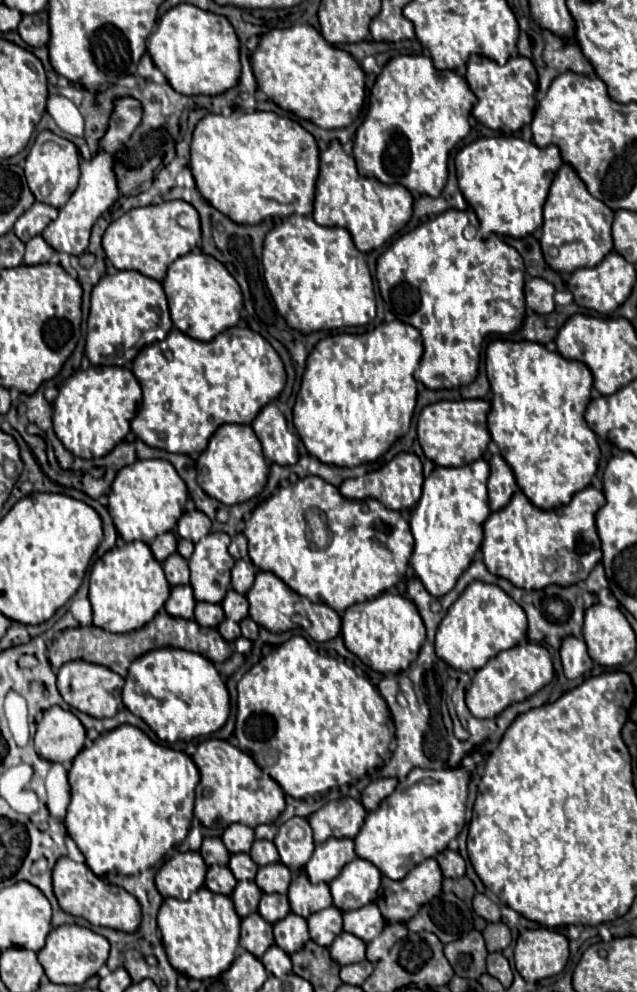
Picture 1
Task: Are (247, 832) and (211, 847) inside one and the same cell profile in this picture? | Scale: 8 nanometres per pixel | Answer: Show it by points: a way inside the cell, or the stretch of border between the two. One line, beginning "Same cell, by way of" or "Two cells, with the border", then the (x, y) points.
Two cells, with the border (221, 837), (222, 842), (224, 842), (225, 847), (231, 852), (231, 855)

